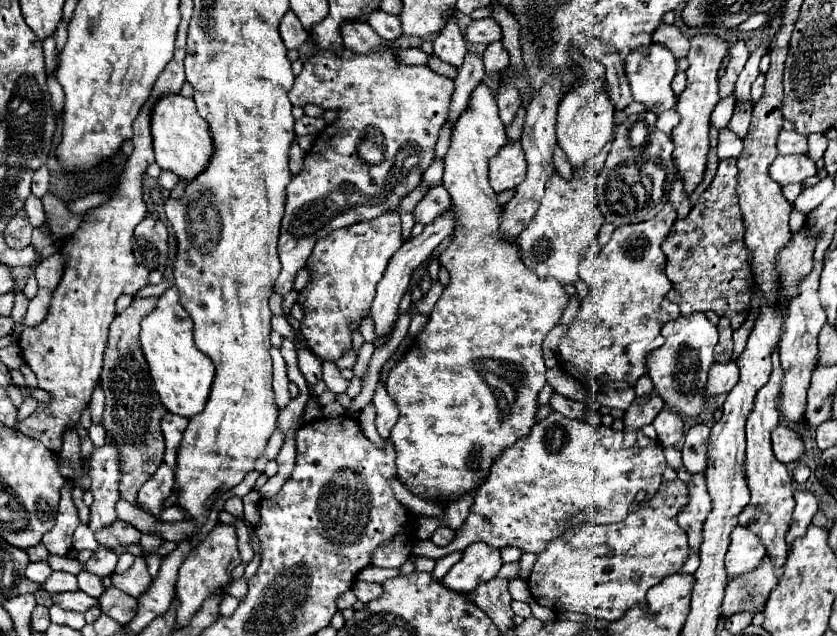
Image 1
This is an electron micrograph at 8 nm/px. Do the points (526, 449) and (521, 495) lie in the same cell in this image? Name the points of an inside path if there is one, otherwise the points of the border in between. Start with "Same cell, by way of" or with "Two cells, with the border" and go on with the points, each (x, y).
Same cell, by way of (522, 475), (511, 485)

